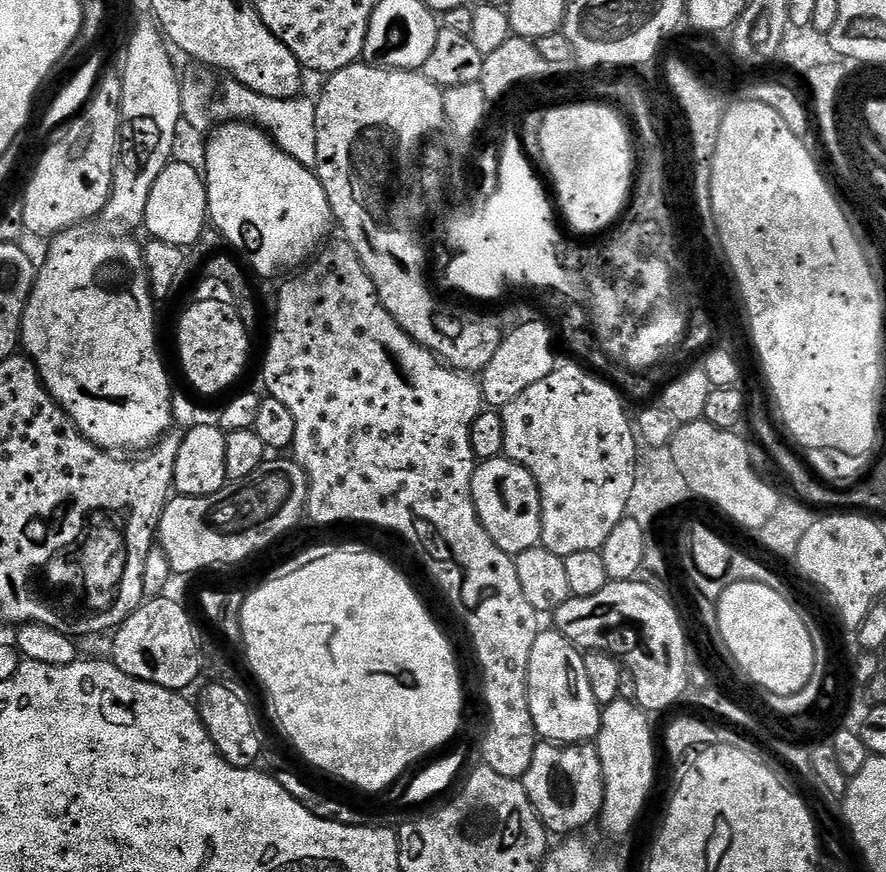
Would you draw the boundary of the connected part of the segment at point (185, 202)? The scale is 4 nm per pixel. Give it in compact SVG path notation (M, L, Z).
M169 162L167 166L162 170L162 174L158 174L158 178L154 181L154 186L150 190L150 198L146 202L146 218L142 225L143 231L148 231L147 234L153 240L161 240L162 242L170 242L170 246L178 246L179 248L191 249L192 244L196 244L200 240L200 235L204 232L204 227L207 229L209 227L210 221L208 219L208 185L204 182L204 177L202 175L201 169L196 168L192 164L176 164L177 162Z

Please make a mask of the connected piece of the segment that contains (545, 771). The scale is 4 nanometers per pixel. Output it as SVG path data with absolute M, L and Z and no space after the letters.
M537 743L534 759L530 762L530 770L526 770L522 783L538 818L544 823L544 827L549 833L557 832L560 838L568 838L573 834L583 833L580 831L587 824L595 825L597 823L604 805L604 771L595 743L565 745Z

